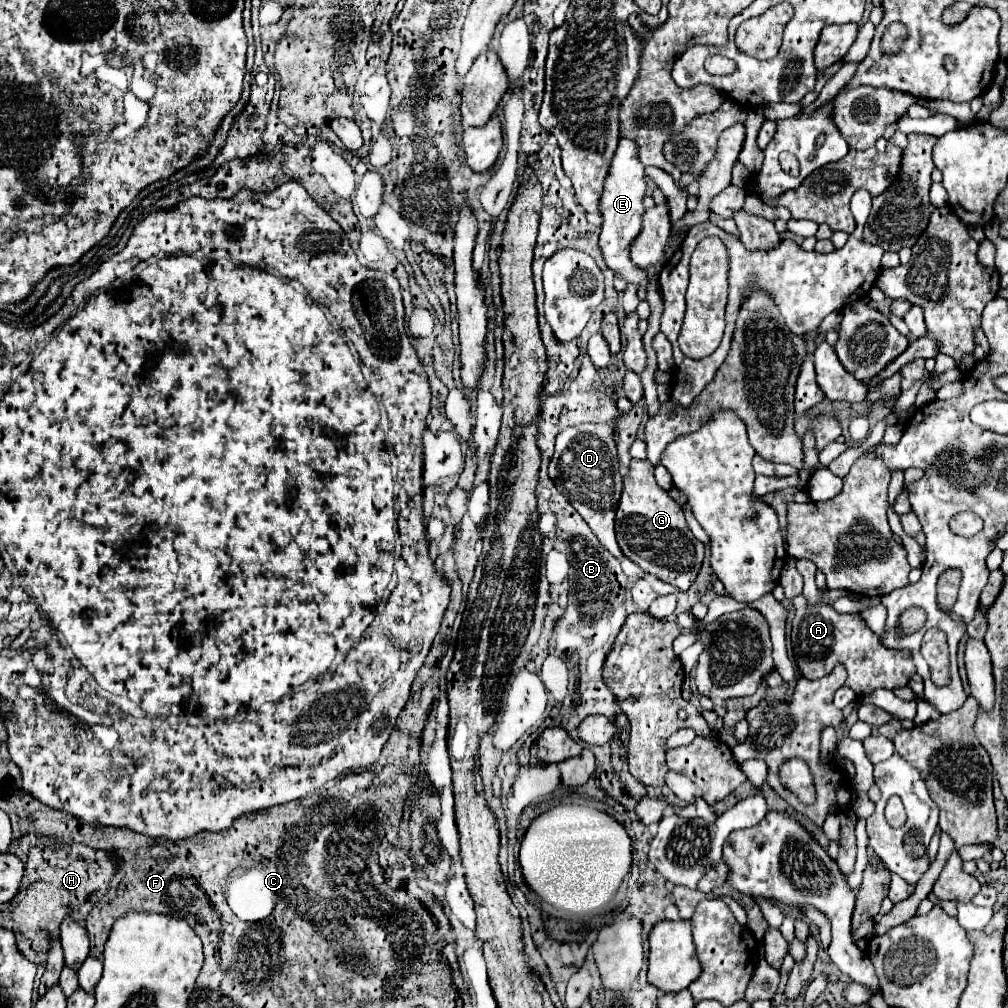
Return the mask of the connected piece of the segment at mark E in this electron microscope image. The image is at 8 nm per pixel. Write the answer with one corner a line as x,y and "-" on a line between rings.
620,138
616,154
612,158
608,176
604,180
604,192
600,198
600,214
602,214
602,234
600,234
600,248
604,254
604,260
610,270
618,272
626,284
642,286
648,282
648,276
642,268
638,268
630,260
630,248
632,242
638,238
642,230
642,216
646,212
644,208
644,196
646,196
646,174
644,164
638,158
638,144
630,138

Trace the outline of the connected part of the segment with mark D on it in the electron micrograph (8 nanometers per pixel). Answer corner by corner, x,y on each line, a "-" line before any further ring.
582,424
580,436
574,436
574,428
566,428
556,436
556,450
548,468
556,488
576,508
576,512
592,528
600,544
618,560
624,558
616,534
614,534
614,512
622,492
622,476
618,472
618,456
614,444
614,432
606,424

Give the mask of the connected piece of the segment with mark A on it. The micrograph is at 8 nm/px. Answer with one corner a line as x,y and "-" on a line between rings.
796,596
794,606
796,616
792,620
792,646
794,660
804,678
822,678
834,668
834,664
842,664
848,672
846,686
852,688
857,696
868,696
878,688
894,690
906,686
916,674
910,652
882,646
860,614
840,614
832,606
808,606
804,596

